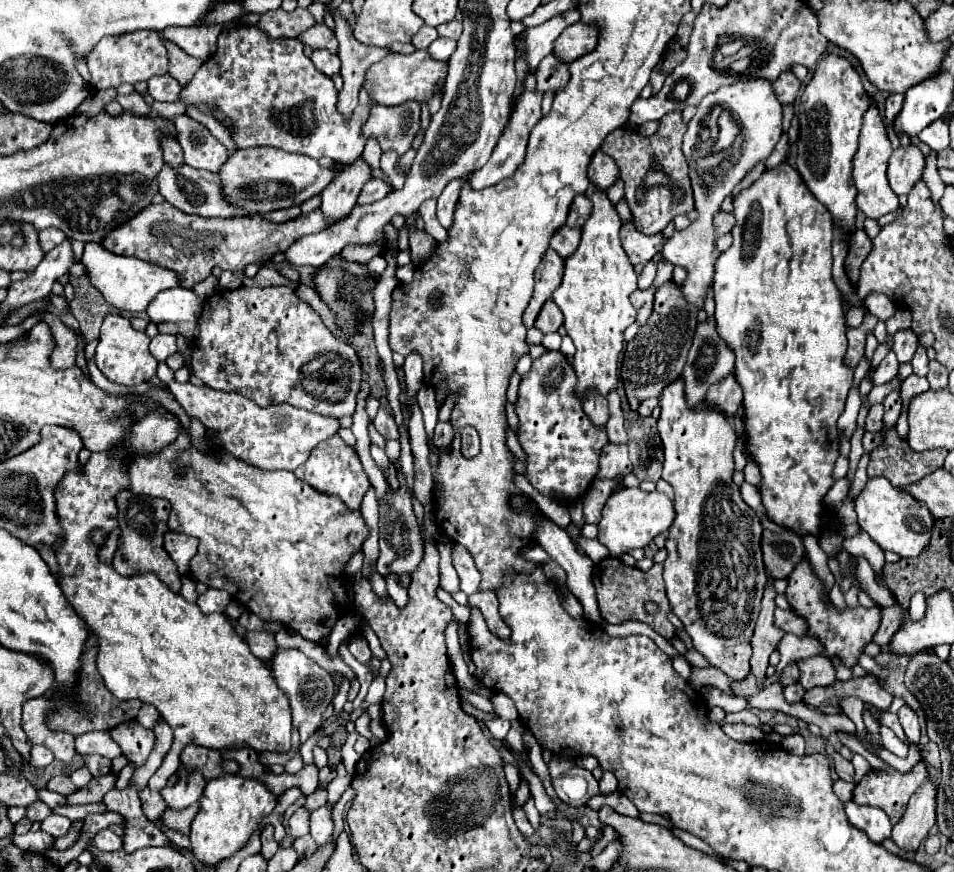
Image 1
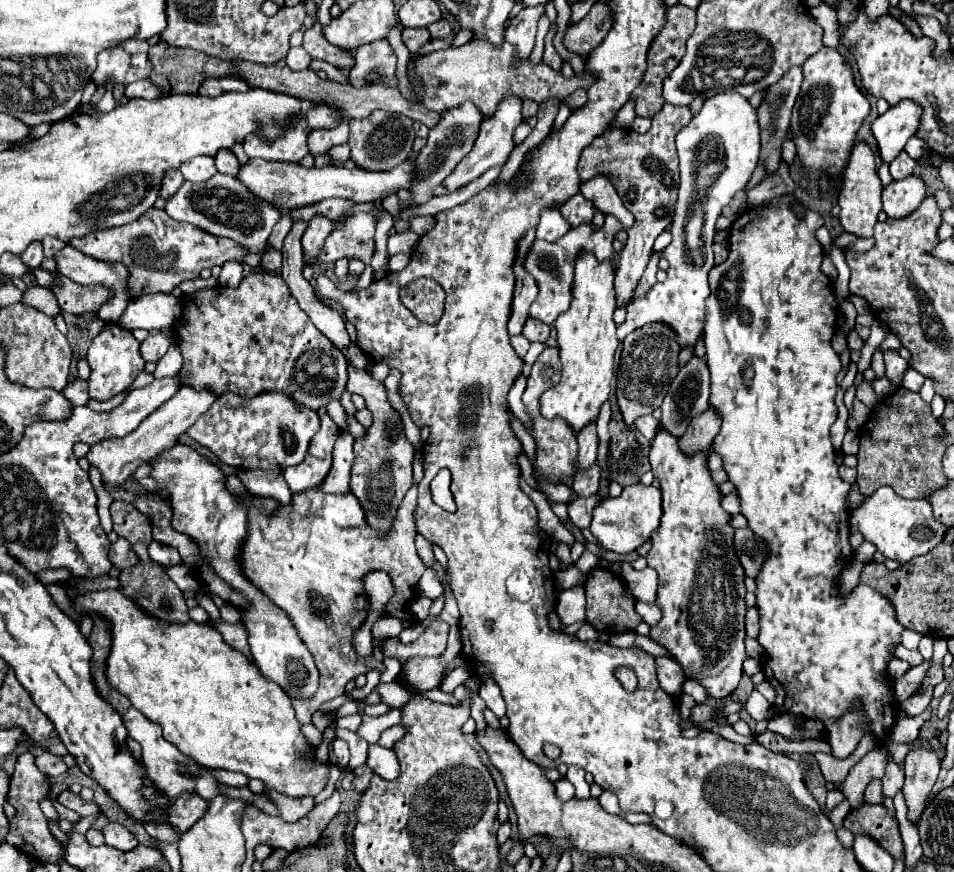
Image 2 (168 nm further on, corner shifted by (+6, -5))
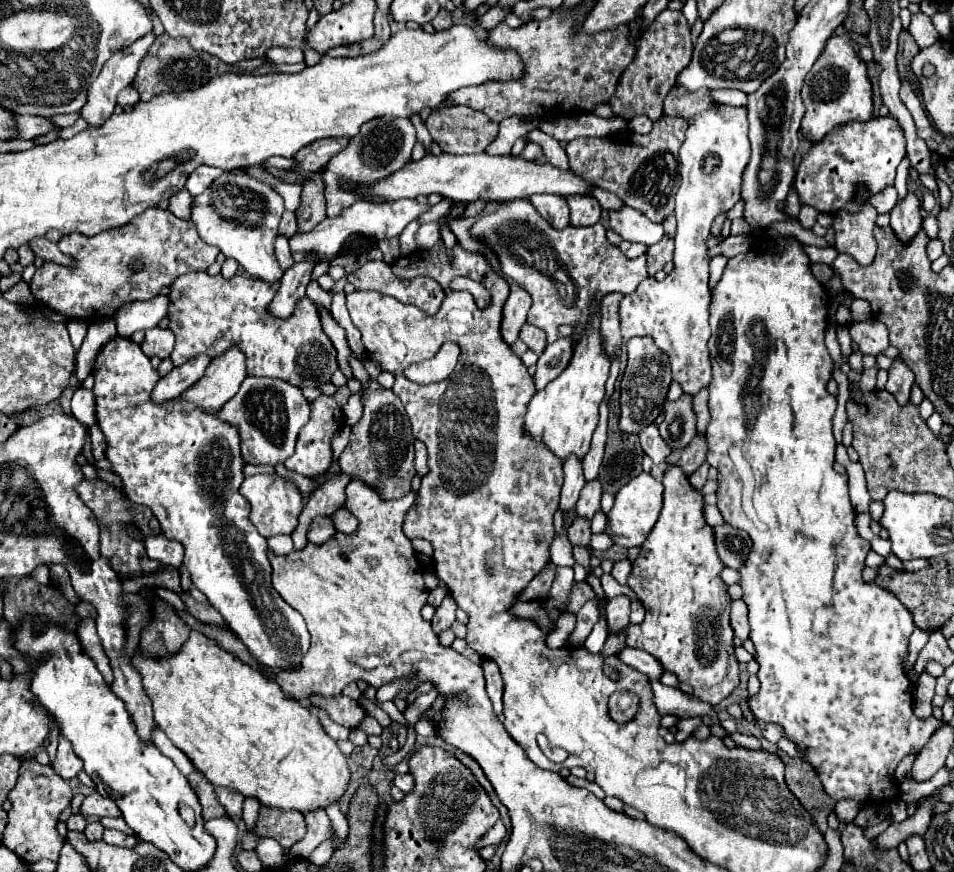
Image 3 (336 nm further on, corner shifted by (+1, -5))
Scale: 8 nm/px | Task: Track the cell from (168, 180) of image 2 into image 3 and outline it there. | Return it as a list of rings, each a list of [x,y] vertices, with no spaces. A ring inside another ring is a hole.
[[[183,188],[183,190],[175,192],[175,194],[169,198],[169,210],[171,210],[177,218],[189,218],[191,200],[193,200],[193,196],[189,194],[187,188]]]

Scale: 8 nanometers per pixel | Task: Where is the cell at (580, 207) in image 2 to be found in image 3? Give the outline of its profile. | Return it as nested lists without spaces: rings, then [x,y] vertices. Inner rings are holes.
[[[567,196],[571,208],[571,226],[593,226],[601,218],[601,206],[593,196]]]

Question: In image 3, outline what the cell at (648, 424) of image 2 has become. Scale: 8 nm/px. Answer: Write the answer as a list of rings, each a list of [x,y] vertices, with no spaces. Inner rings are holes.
[[[655,424],[645,426],[645,430],[639,432],[639,440],[641,440],[641,446],[643,446],[645,454],[647,454],[655,464],[665,462],[665,458],[671,454],[671,448],[669,448],[667,442],[661,438],[659,428],[657,428]]]

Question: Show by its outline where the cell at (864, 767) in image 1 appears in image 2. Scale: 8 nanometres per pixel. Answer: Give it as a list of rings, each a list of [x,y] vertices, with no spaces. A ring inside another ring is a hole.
[[[844,798],[844,800],[829,813],[829,818],[834,824],[835,832],[837,832],[840,826],[842,826],[843,821],[849,811],[850,807],[848,804],[848,800]]]

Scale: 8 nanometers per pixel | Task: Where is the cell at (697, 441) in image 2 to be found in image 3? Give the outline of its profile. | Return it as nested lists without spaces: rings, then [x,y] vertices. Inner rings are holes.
[[[695,434],[695,438],[689,442],[689,446],[685,446],[681,450],[673,450],[665,462],[675,464],[675,466],[679,464],[683,468],[683,472],[687,476],[691,476],[705,462],[707,452],[709,452],[709,446],[707,446],[705,434]]]

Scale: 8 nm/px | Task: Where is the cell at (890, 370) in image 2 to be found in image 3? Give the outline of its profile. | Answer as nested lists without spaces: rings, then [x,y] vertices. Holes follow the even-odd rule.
[[[893,360],[891,368],[889,368],[889,380],[885,390],[889,390],[891,394],[895,394],[897,402],[905,404],[909,400],[909,392],[911,386],[915,384],[915,374],[913,370],[909,370],[909,366],[901,360]]]

